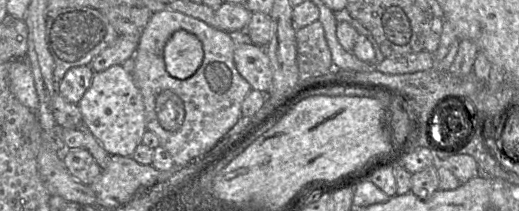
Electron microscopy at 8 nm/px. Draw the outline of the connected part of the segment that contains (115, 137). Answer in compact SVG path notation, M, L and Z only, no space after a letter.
M121 65L95 72L91 84L77 103L82 122L102 144L109 155L131 156L145 133L145 107L143 97L132 74Z

